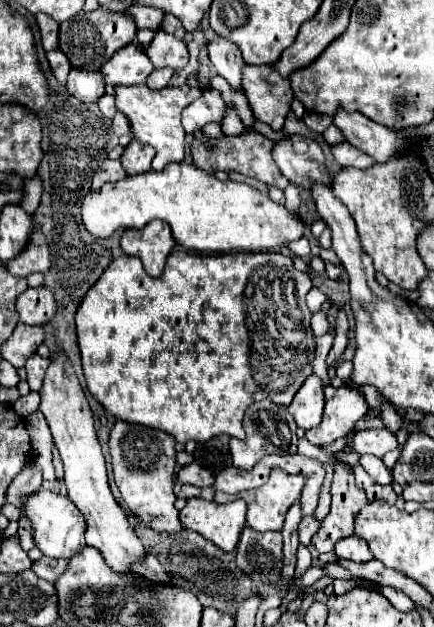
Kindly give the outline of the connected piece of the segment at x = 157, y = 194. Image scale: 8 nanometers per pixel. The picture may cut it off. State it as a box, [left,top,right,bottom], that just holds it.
[80,164,304,252]

